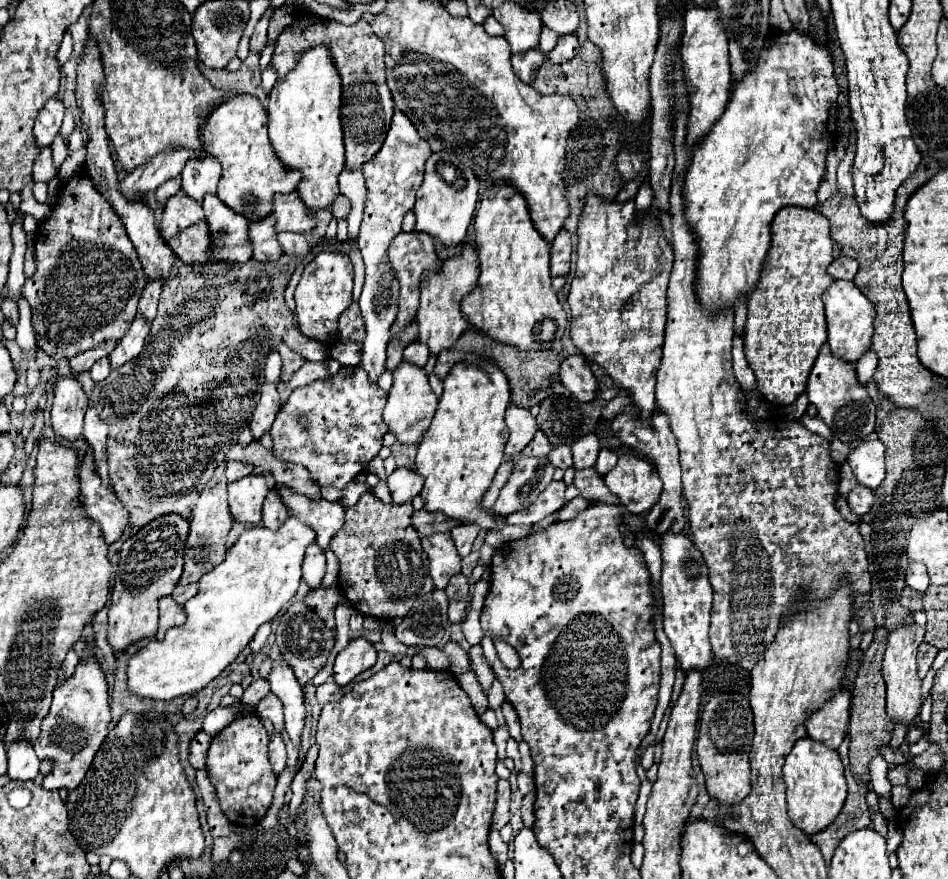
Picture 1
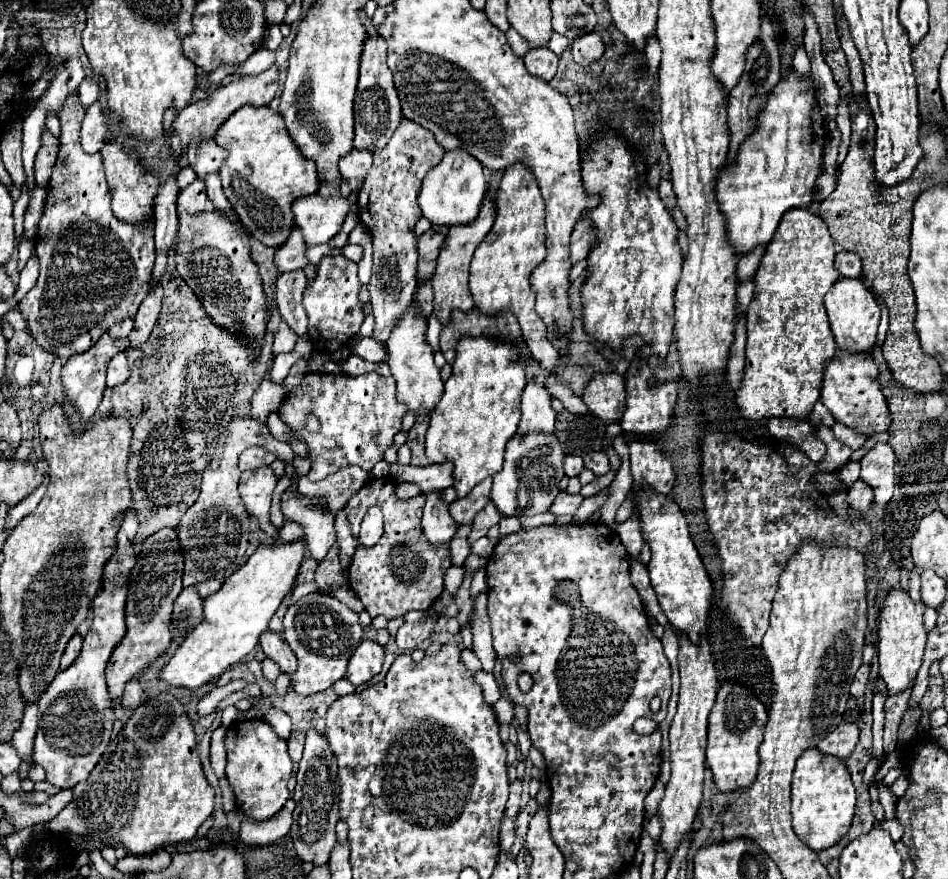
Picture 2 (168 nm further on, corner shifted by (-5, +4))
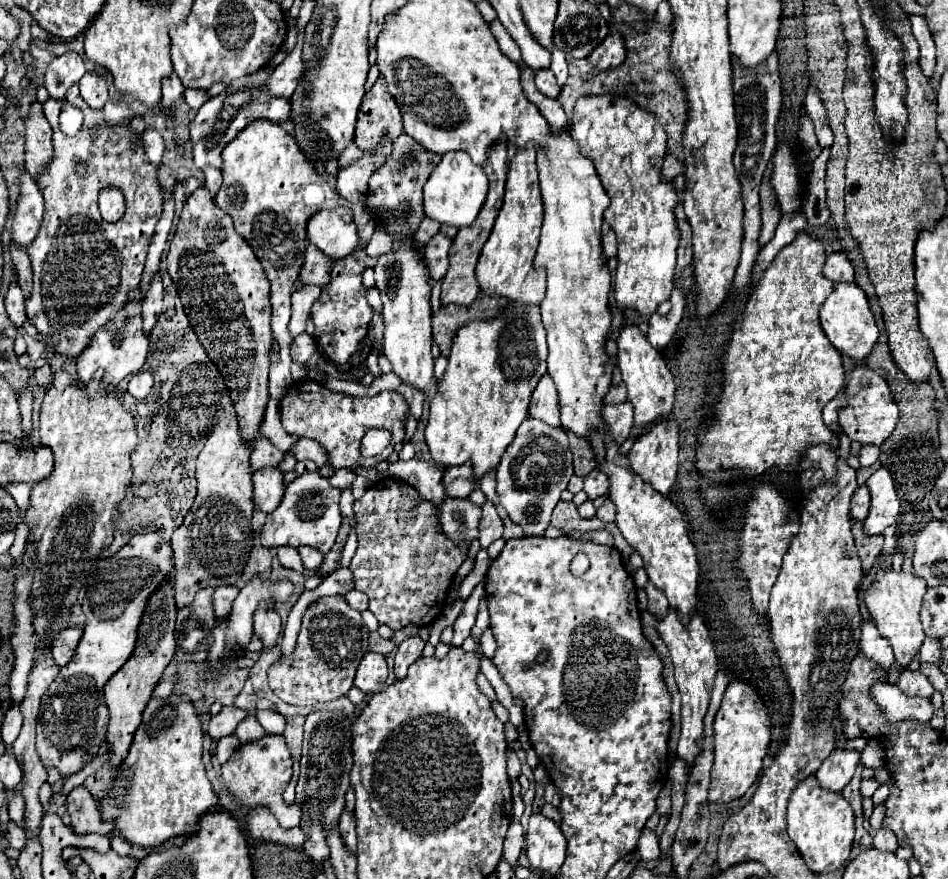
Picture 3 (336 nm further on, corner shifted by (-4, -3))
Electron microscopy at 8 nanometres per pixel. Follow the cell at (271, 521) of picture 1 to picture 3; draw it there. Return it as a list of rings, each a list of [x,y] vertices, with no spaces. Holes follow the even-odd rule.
[[[306,545],[298,547],[298,553],[300,553],[302,561],[304,561],[304,567],[308,567],[308,569],[318,569],[320,563],[322,563],[322,559],[324,559],[324,555],[318,549],[306,547]]]

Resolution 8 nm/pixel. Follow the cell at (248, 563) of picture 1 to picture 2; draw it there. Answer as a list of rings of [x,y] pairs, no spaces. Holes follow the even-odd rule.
[[[305,540],[283,546],[259,546],[247,564],[241,566],[219,592],[205,598],[205,620],[179,646],[171,662],[163,668],[161,680],[171,686],[195,690],[219,678],[233,664],[241,662],[257,646],[261,632],[267,630],[267,624],[279,604],[291,592],[303,554]]]

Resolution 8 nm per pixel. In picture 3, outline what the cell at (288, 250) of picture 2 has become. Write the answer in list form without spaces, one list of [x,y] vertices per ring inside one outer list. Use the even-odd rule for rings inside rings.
[[[312,243],[306,245],[306,253],[304,253],[304,265],[300,269],[300,279],[298,285],[326,285],[330,281],[330,273],[328,273],[328,263],[330,259],[320,253]]]

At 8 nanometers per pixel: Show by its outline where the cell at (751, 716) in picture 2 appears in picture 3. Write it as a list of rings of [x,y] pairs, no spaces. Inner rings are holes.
[[[732,681],[726,687],[722,705],[714,719],[714,765],[708,801],[728,803],[742,797],[760,775],[762,759],[770,743],[770,717],[760,715],[756,703],[756,691],[744,681]]]

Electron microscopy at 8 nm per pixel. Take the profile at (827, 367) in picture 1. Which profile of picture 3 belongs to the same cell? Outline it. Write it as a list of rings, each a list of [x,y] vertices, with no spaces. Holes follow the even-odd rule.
[[[856,365],[848,375],[844,399],[848,405],[838,411],[838,423],[852,441],[858,441],[862,445],[868,445],[868,443],[882,445],[892,435],[890,425],[896,423],[896,419],[892,417],[898,417],[898,407],[890,395],[890,389],[884,377],[876,375],[866,365]]]

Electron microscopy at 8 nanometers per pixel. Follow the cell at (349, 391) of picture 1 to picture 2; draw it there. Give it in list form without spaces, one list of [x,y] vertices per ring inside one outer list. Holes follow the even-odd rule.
[[[309,372],[287,396],[289,400],[279,408],[279,412],[285,412],[285,422],[293,428],[297,426],[295,422],[303,426],[303,412],[315,414],[319,420],[319,432],[315,434],[305,428],[295,428],[309,448],[309,458],[313,462],[309,470],[311,482],[323,480],[343,466],[361,466],[369,472],[383,460],[383,452],[393,444],[395,434],[401,430],[401,418],[407,414],[407,406],[395,396],[395,378],[385,378],[375,372],[355,378]]]

